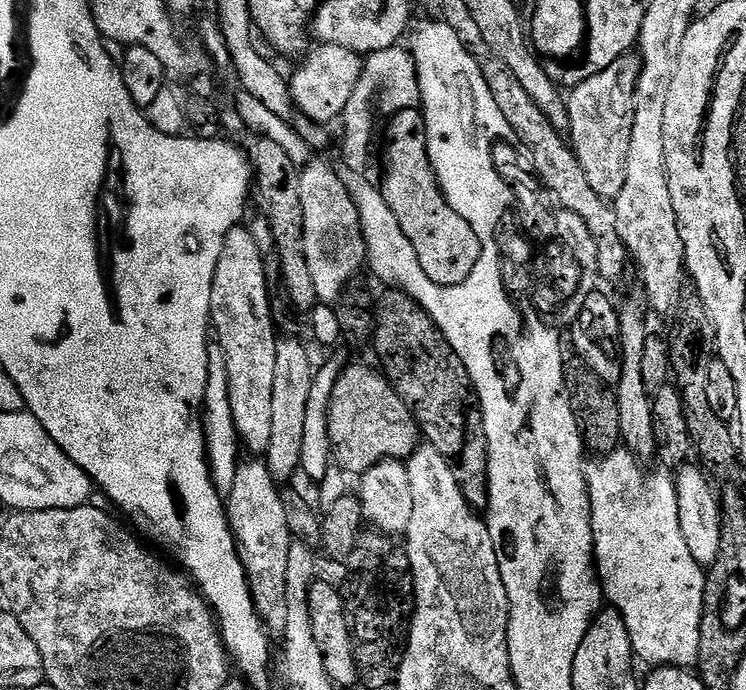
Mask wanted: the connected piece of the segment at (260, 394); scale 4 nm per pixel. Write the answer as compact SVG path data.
M244 226L230 230L222 246L222 255L218 258L218 270L214 270L214 286L210 286L210 328L214 333L215 343L220 344L226 354L226 368L230 374L230 406L234 410L236 433L256 454L267 453L270 446L274 366L278 359L278 331L276 332L276 320L272 317L272 300L268 297L268 274L264 264L266 258L262 250L258 250L258 242L254 242L252 231Z

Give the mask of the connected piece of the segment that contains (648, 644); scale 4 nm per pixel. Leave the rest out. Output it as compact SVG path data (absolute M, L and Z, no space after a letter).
M621 446L615 452L609 452L603 458L592 458L587 461L584 470L584 480L588 483L588 497L592 510L592 533L594 534L594 563L596 574L600 578L603 595L609 605L615 606L622 614L626 622L626 628L630 630L632 651L637 661L645 660L648 666L671 666L673 668L691 669L700 659L700 623L702 622L702 610L704 609L704 581L705 569L694 560L694 554L690 554L690 546L686 546L686 538L682 538L682 522L678 522L678 494L676 485L671 479L647 480L644 472L639 468L638 458L627 448Z

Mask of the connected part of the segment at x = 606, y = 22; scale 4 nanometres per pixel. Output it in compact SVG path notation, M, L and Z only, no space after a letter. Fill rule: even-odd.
M645 5L637 8L588 8L588 28L584 18L584 8L580 8L582 16L582 34L578 45L572 44L572 16L568 16L568 52L570 54L552 54L550 62L544 64L548 77L564 90L571 90L576 85L586 82L586 78L594 78L606 66L618 62L618 58L628 56L637 47L640 39L640 27L644 21Z

